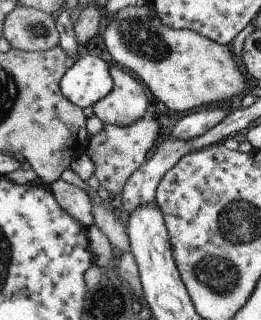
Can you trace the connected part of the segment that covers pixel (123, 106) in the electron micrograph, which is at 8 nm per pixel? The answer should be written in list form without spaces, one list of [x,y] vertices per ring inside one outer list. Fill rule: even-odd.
[[[111,65],[108,72],[112,88],[107,95],[90,105],[93,115],[103,124],[119,127],[141,119],[147,107],[143,87],[129,73],[121,71],[118,65]]]

